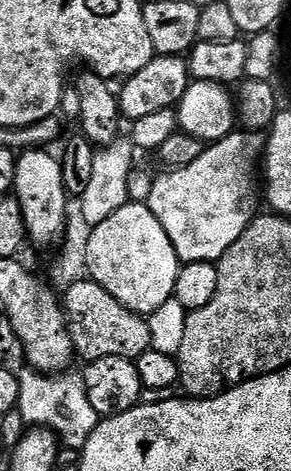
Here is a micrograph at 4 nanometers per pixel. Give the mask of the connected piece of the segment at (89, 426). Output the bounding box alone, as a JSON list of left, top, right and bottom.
[17,368,101,449]

